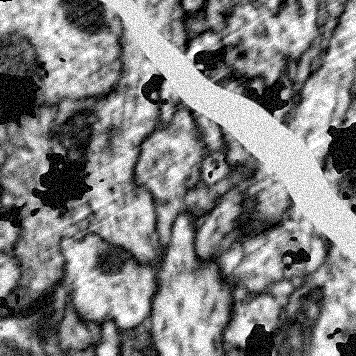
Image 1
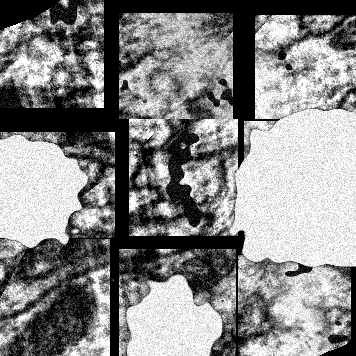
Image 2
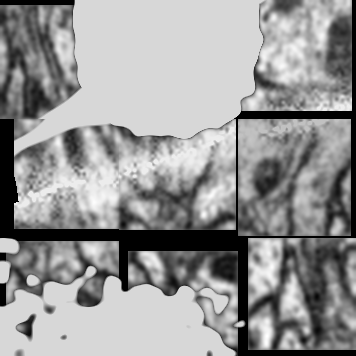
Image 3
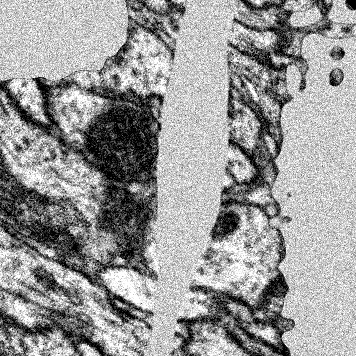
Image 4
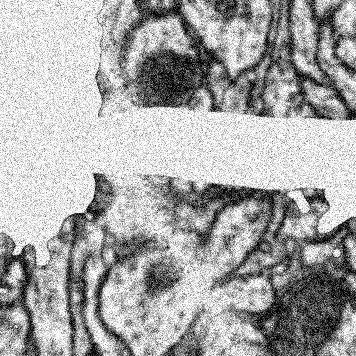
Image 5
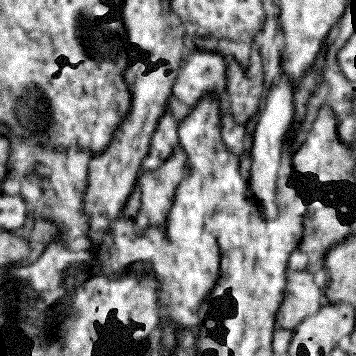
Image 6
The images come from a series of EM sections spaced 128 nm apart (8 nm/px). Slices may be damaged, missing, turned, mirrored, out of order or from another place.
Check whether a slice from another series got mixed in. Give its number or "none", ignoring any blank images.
none

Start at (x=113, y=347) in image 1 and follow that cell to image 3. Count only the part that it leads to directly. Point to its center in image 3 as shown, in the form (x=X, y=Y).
(x=262, y=328)

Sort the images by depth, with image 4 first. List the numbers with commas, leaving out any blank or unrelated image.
4, 5, 3, 1, 2, 6

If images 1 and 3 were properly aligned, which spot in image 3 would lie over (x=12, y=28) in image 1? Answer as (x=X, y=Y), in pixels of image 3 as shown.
(x=344, y=22)

